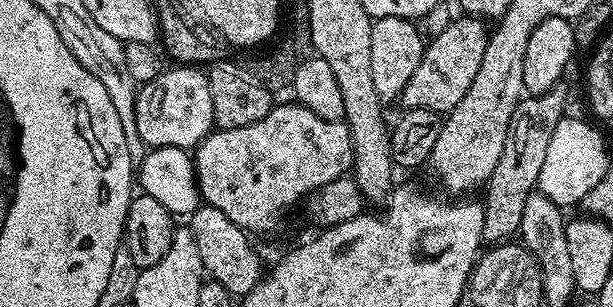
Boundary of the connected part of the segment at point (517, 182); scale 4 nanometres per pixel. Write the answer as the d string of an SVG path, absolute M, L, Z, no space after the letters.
M559 86L541 92L538 96L523 95L518 101L516 110L512 114L512 122L508 126L508 138L504 142L504 154L500 154L500 162L496 162L496 170L492 170L490 179L484 185L486 200L482 204L484 210L483 237L490 242L506 242L517 233L520 226L520 218L524 214L524 202L528 202L530 193L538 187L540 170L544 167L544 158L548 154L548 142L552 142L552 133L556 126L564 118L562 107L566 104L565 87Z

